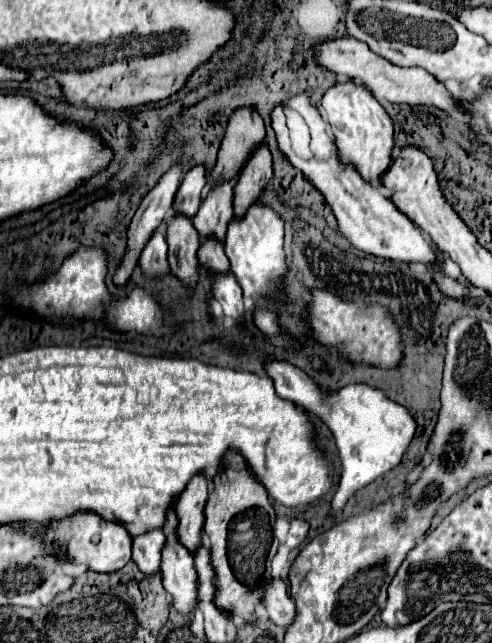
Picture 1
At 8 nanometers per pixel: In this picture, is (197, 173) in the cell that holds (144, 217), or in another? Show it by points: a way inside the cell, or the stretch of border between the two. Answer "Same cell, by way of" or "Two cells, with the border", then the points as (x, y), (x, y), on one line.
Two cells, with the border (173, 212), (172, 207), (175, 194), (183, 181), (186, 169)

